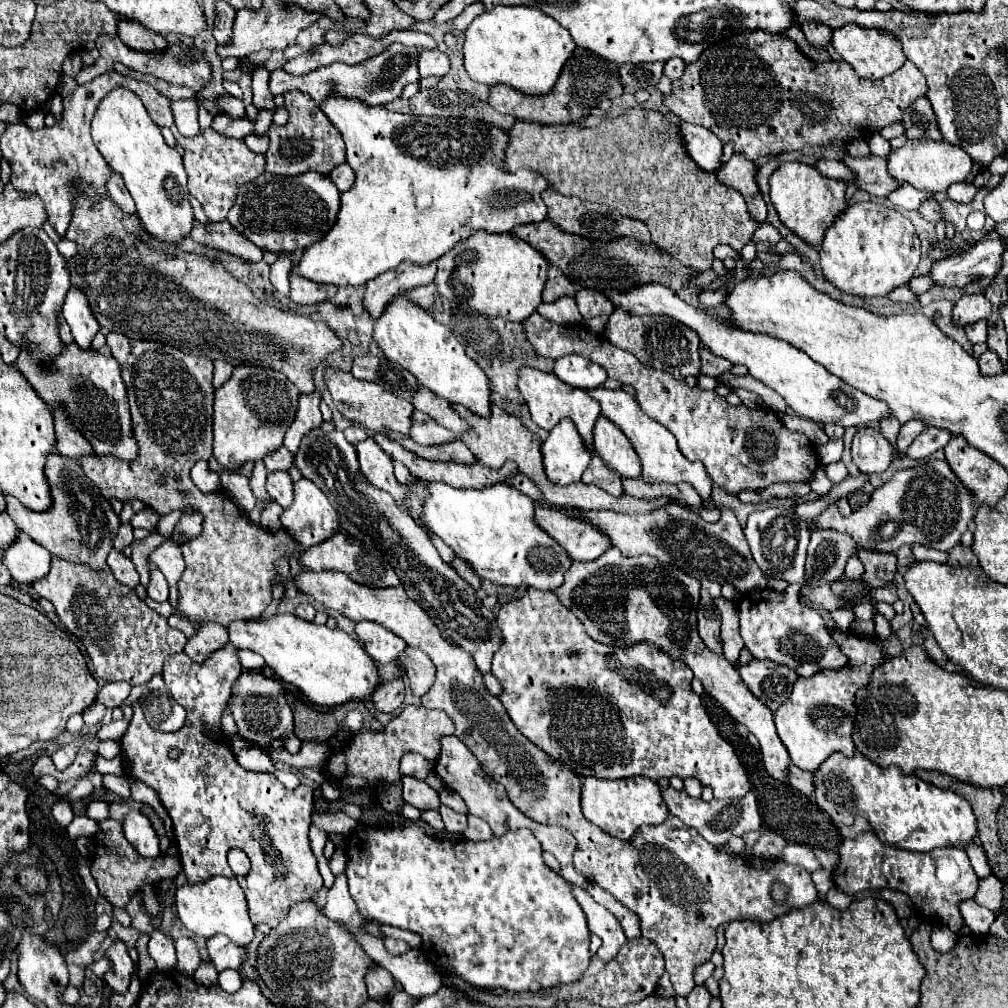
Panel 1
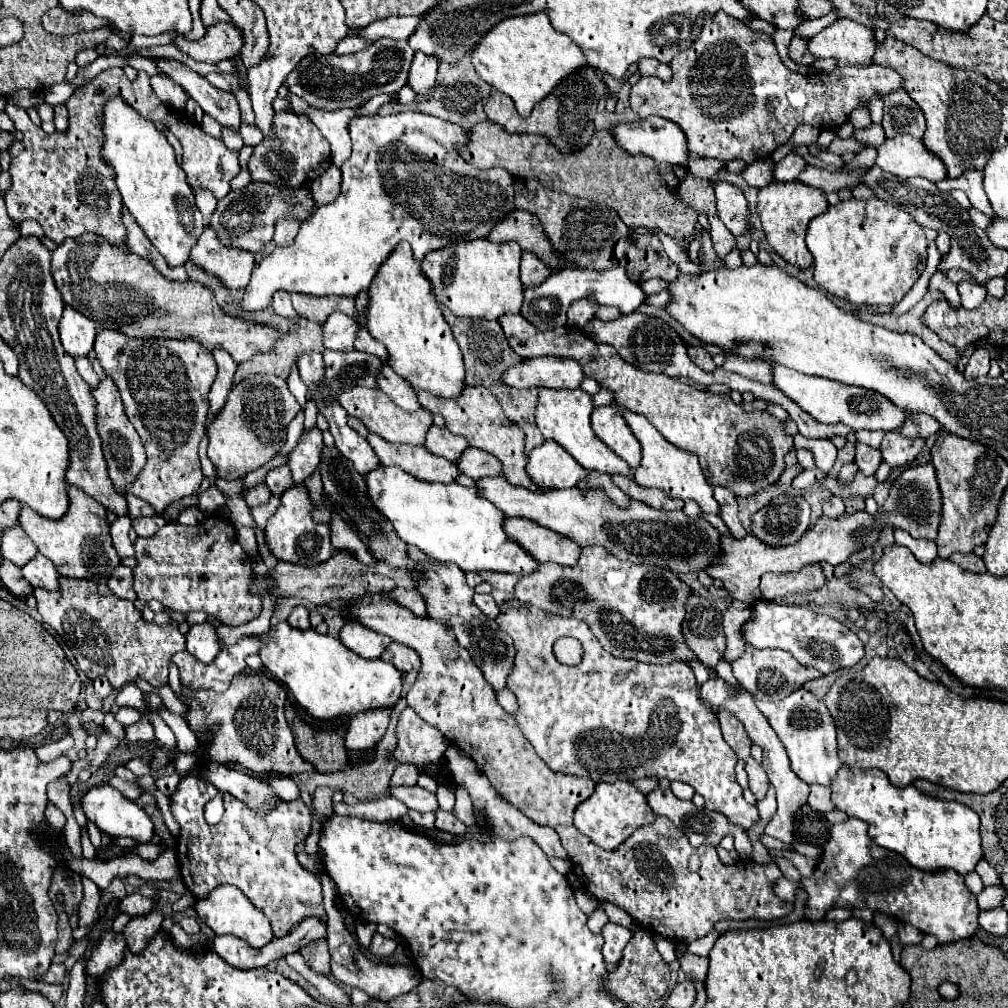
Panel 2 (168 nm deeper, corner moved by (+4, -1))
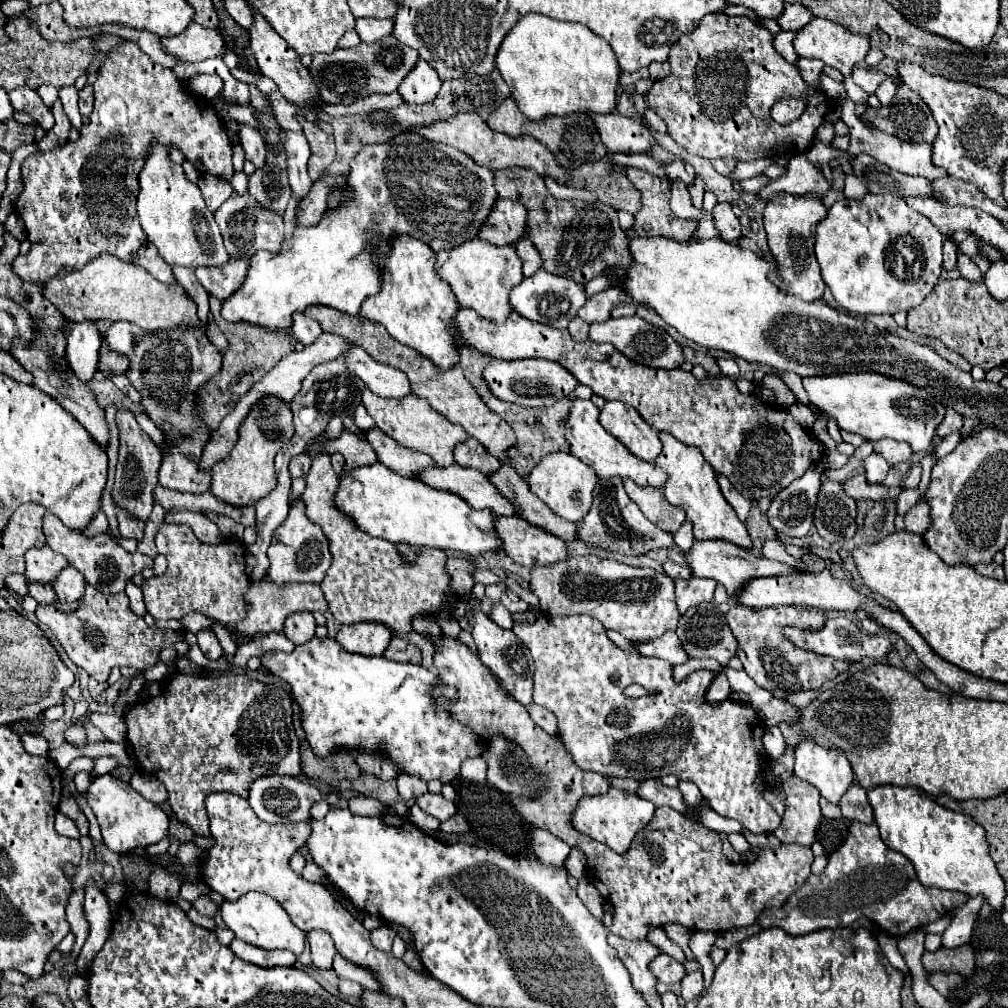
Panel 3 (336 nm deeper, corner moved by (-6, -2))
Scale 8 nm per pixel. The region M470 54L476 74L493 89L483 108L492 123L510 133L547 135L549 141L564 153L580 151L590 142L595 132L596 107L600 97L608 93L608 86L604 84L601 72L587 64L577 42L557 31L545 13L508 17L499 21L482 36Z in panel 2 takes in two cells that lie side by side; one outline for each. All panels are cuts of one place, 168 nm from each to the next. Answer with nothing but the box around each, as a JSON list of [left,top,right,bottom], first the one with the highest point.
[[470,12,587,118],[484,64,608,153]]

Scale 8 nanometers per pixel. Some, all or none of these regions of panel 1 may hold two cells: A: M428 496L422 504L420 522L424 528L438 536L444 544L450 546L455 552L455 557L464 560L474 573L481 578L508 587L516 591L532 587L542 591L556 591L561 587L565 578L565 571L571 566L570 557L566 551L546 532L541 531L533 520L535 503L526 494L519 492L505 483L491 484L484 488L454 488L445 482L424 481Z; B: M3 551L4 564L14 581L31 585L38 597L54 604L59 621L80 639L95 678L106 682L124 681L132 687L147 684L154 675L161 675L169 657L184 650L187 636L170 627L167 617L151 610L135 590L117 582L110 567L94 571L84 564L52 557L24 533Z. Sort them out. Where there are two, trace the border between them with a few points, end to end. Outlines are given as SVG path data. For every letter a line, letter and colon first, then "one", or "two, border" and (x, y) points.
A: one
B: two, border (52, 557), (47, 574), (30, 584)

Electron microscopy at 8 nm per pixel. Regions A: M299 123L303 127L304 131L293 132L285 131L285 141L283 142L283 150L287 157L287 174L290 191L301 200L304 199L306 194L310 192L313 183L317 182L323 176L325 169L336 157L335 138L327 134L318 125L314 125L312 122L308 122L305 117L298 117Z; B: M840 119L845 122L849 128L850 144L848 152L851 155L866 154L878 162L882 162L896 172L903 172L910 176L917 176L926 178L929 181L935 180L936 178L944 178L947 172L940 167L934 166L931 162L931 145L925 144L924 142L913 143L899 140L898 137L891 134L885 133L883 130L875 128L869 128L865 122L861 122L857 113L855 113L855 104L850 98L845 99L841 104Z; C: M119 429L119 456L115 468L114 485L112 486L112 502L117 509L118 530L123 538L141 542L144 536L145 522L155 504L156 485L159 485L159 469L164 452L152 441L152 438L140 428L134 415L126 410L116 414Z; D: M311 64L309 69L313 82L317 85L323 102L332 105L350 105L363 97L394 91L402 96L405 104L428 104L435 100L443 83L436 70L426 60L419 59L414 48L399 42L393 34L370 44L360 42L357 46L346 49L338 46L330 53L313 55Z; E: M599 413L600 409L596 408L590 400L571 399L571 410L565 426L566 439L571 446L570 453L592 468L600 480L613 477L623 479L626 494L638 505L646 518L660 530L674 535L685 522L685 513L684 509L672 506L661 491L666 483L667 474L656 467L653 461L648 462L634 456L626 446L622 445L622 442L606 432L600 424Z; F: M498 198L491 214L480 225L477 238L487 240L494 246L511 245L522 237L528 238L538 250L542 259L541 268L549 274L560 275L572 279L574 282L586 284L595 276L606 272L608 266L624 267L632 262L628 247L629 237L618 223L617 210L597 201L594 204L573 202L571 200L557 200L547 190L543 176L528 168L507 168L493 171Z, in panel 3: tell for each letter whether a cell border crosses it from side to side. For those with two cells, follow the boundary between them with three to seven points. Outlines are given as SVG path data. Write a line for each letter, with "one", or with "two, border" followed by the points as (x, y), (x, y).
A: two, border (303, 133), (310, 150), (306, 171), (308, 177), (313, 182)
B: one
C: two, border (117, 509), (124, 509), (144, 523)
D: two, border (419, 59), (403, 76), (395, 91)
E: two, border (623, 479), (630, 478), (640, 486), (660, 489)
F: two, border (498, 197), (507, 197), (518, 201), (525, 208), (525, 236)

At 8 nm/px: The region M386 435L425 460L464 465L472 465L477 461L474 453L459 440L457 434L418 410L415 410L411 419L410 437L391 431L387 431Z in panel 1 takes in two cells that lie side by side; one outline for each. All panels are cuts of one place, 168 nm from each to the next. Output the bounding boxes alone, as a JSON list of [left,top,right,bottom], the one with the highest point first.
[[410,410,459,447],[386,431,477,465]]

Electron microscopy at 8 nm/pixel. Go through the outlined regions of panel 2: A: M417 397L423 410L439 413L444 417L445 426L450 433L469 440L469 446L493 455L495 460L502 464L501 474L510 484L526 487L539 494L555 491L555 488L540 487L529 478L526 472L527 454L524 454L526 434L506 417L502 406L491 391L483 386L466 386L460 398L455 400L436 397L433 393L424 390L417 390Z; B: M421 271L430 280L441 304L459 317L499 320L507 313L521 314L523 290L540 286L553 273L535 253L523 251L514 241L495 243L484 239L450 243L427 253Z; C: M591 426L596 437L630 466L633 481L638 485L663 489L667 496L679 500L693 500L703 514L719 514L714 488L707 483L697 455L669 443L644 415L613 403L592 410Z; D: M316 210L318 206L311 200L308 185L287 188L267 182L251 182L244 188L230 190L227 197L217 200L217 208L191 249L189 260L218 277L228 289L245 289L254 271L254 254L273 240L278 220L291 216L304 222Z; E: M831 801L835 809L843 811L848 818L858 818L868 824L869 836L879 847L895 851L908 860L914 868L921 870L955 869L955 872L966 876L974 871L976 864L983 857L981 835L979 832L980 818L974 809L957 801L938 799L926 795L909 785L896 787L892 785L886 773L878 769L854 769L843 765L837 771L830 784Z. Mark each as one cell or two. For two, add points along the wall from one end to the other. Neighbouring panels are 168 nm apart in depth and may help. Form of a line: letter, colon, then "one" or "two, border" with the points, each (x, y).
A: one
B: two, border (523, 251), (520, 259), (519, 279), (525, 287)
C: two, border (615, 404), (614, 406), (640, 446), (640, 462), (632, 471)
D: two, border (207, 221), (217, 239), (223, 245), (244, 248), (253, 254)
E: one

